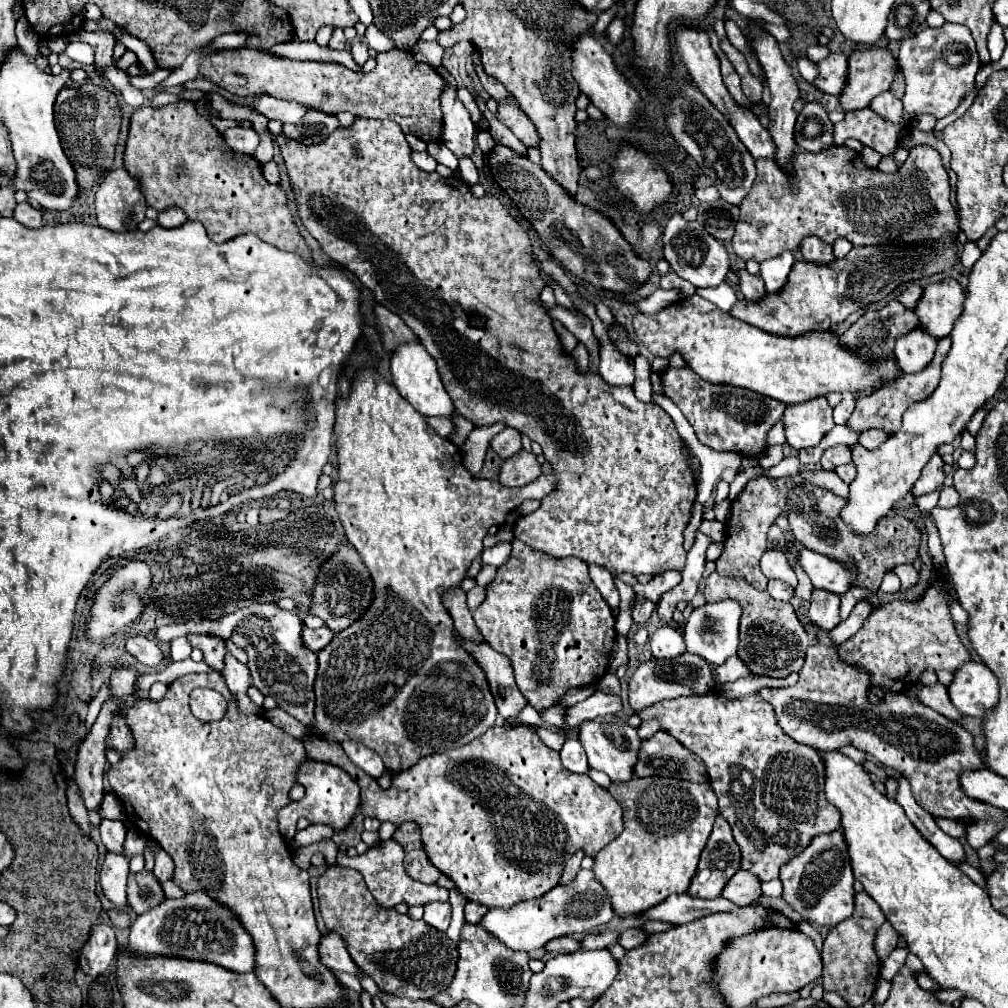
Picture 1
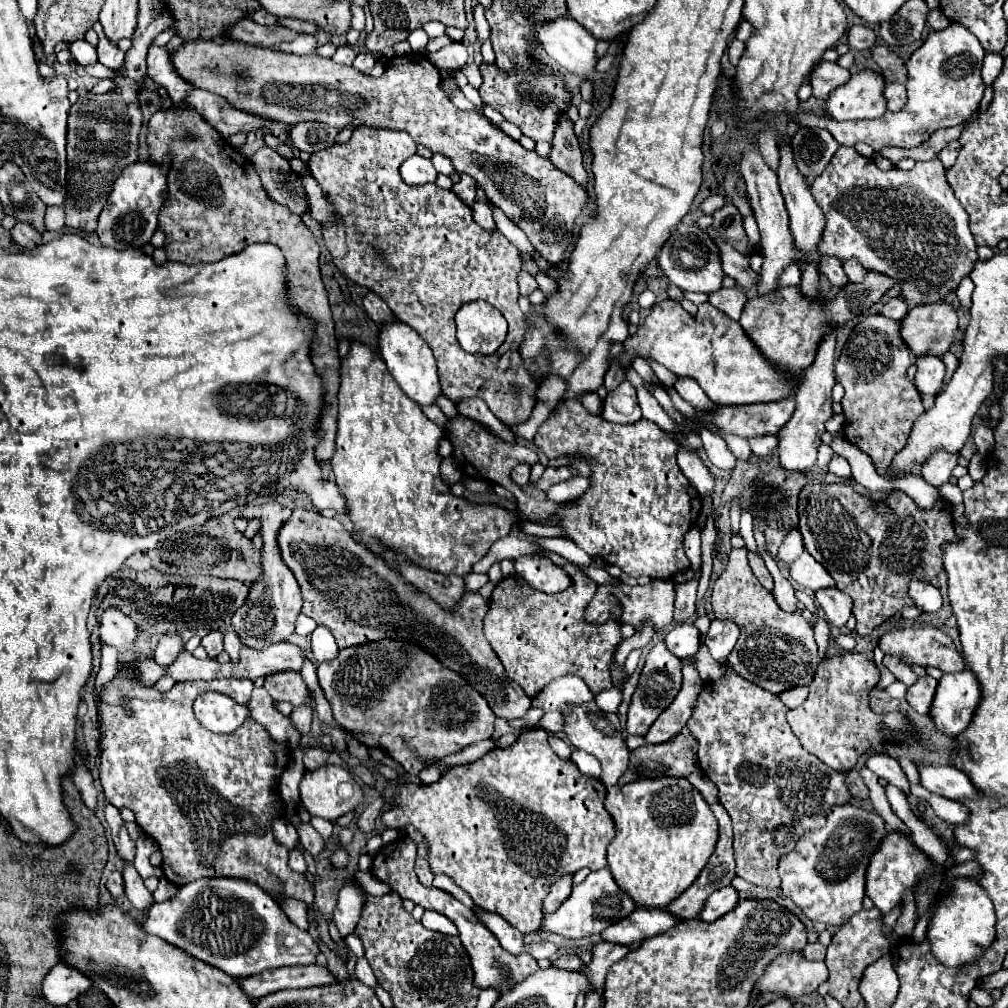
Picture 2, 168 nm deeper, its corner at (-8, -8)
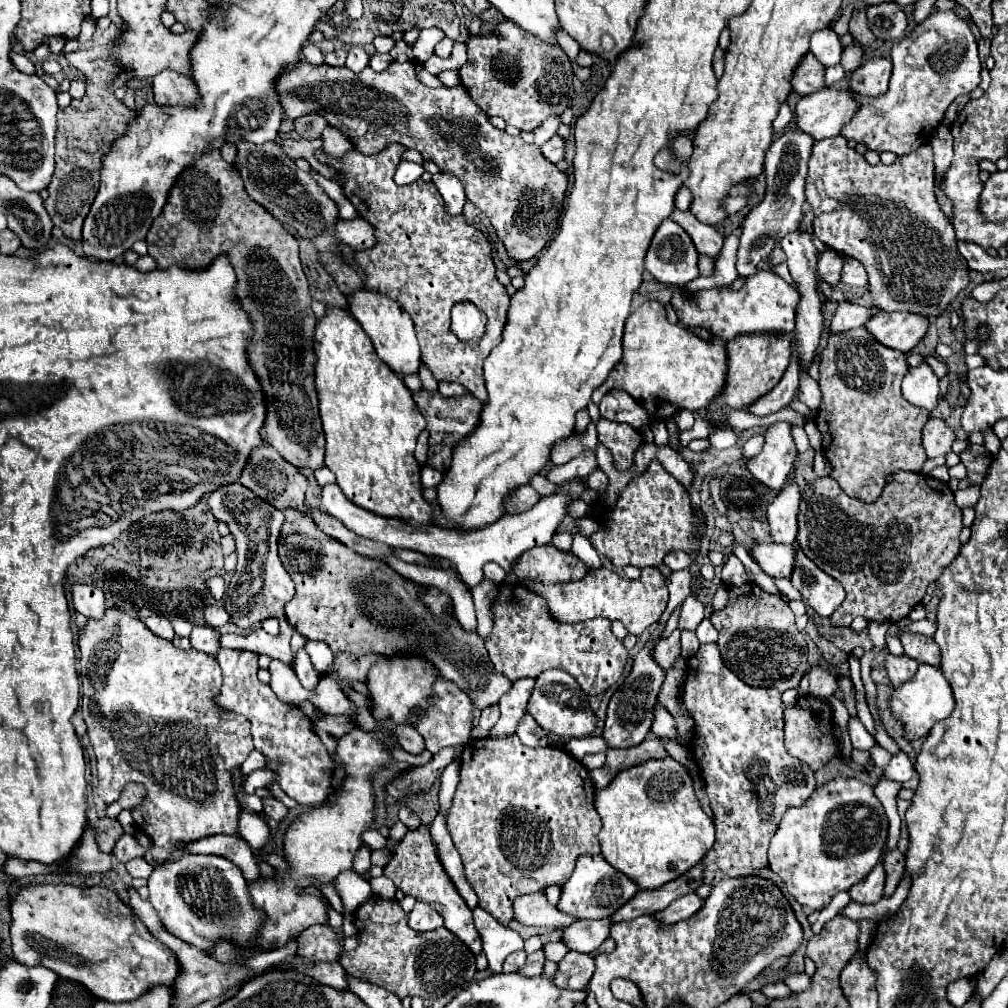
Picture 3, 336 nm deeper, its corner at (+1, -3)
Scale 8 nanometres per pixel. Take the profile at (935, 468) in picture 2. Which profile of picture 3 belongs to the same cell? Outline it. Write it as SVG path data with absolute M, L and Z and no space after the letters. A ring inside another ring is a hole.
M929 419L923 427L923 447L927 451L927 457L941 457L951 451L951 445L955 441L953 431L947 427L941 419Z

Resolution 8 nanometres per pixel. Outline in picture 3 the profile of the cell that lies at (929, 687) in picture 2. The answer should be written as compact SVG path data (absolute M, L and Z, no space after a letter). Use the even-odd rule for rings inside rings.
M893 655L887 657L887 673L889 673L891 685L895 689L899 689L907 681L911 681L917 673L917 667L919 667L919 663L915 659L909 659L909 657L901 657L901 659L897 659Z

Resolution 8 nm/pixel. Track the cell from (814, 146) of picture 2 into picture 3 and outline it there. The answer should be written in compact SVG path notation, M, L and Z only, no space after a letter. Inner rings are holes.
M785 129L777 141L771 143L765 159L765 173L767 173L767 193L765 201L755 207L745 223L743 223L743 233L741 233L741 243L737 251L737 271L741 277L749 277L751 273L757 271L757 265L765 261L771 253L771 247L775 247L791 229L797 227L803 205L805 205L805 177L807 177L807 161L811 157L815 139L801 129Z

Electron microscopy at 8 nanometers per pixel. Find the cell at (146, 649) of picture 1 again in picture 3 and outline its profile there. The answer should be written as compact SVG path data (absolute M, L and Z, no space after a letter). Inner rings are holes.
M73 585L73 605L75 609L85 615L87 619L103 619L105 611L107 611L107 603L105 603L105 595L101 589L97 589L95 585Z

